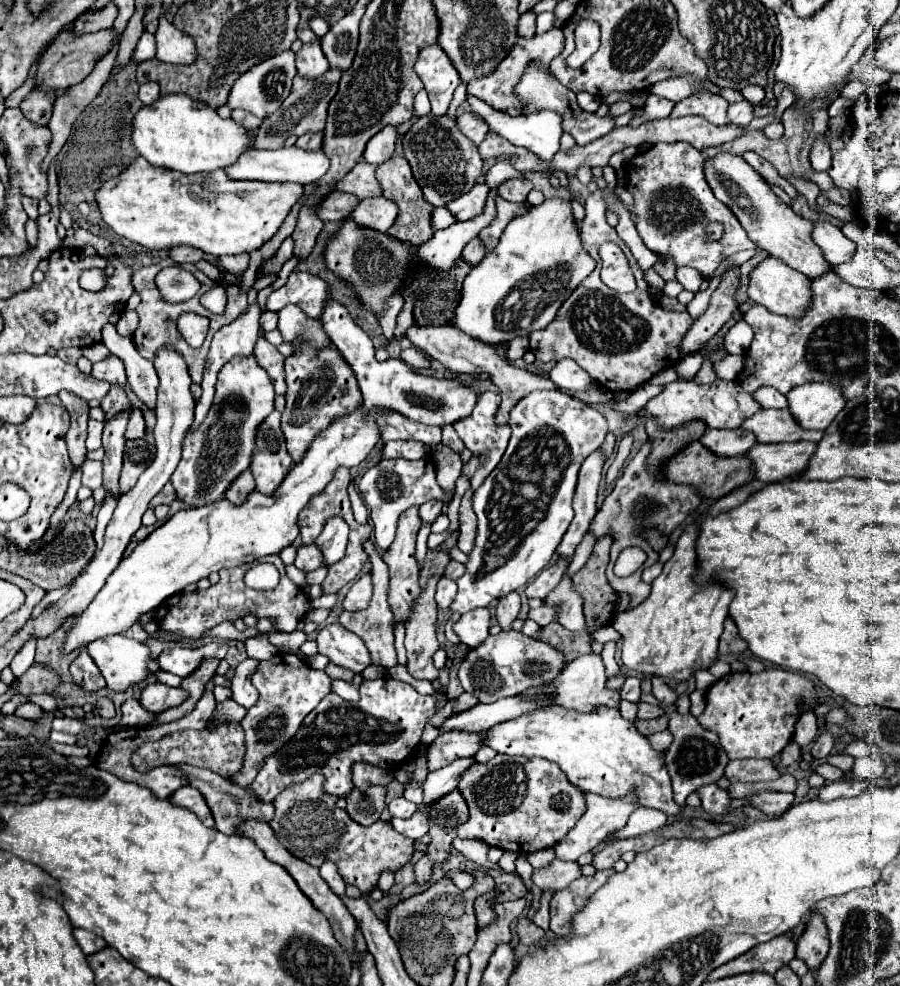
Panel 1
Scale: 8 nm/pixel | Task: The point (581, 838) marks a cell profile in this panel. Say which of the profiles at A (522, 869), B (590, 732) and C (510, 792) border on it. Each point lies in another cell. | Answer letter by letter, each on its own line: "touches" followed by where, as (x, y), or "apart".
A: apart
B: touches (618, 796)
C: touches (576, 824)

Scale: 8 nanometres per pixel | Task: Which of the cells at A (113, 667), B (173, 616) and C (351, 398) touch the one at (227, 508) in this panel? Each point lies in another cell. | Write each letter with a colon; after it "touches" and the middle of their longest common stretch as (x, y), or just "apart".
A: touches (102, 638)
B: touches (168, 598)
C: touches (324, 428)

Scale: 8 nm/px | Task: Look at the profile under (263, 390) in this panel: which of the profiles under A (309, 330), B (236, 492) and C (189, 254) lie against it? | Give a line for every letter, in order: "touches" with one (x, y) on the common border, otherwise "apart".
A: apart
B: touches (233, 479)
C: apart

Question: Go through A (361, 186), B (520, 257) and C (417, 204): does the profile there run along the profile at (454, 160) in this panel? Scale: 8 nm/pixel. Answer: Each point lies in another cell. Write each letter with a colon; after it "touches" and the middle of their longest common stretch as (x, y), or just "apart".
A: apart
B: apart
C: touches (417, 181)

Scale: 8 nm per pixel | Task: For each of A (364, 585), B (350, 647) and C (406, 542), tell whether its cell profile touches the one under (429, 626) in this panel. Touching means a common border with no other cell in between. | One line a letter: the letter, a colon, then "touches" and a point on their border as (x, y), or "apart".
A: apart
B: apart
C: touches (412, 604)

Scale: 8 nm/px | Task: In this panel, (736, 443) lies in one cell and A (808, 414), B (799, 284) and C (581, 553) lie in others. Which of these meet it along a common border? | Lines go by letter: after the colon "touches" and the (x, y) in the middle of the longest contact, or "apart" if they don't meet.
A: apart
B: apart
C: apart

